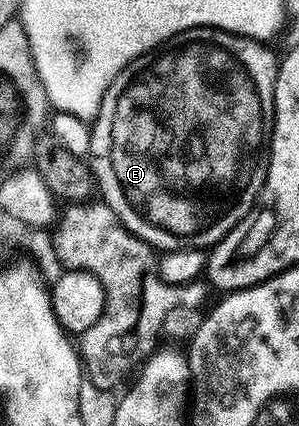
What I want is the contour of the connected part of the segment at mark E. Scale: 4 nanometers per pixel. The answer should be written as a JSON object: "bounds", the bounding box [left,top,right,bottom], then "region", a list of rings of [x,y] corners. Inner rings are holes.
{"bounds":[87,29,279,251],"region":[[[188,29],[174,37],[169,48],[162,53],[144,53],[141,57],[135,58],[130,65],[123,67],[119,75],[115,75],[111,87],[107,87],[103,95],[100,113],[91,122],[93,134],[87,164],[92,170],[100,196],[105,196],[102,197],[104,204],[111,206],[115,215],[119,215],[121,221],[136,237],[140,237],[157,251],[204,250],[206,246],[212,247],[222,241],[249,214],[265,186],[269,154],[263,151],[263,147],[273,143],[273,92],[277,82],[279,57],[269,50],[268,44],[253,41],[250,37],[240,37],[238,33],[228,33],[222,29]]]}

